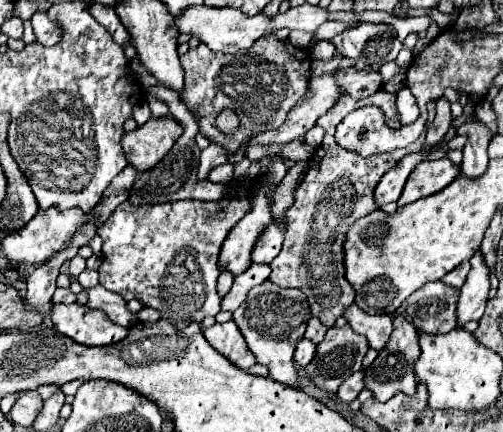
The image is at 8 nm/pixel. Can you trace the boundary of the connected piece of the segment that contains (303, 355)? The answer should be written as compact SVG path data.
M303 338L303 340L297 344L297 350L295 350L295 362L297 362L299 366L307 366L307 364L313 360L315 350L317 350L317 346L315 346L311 340Z

